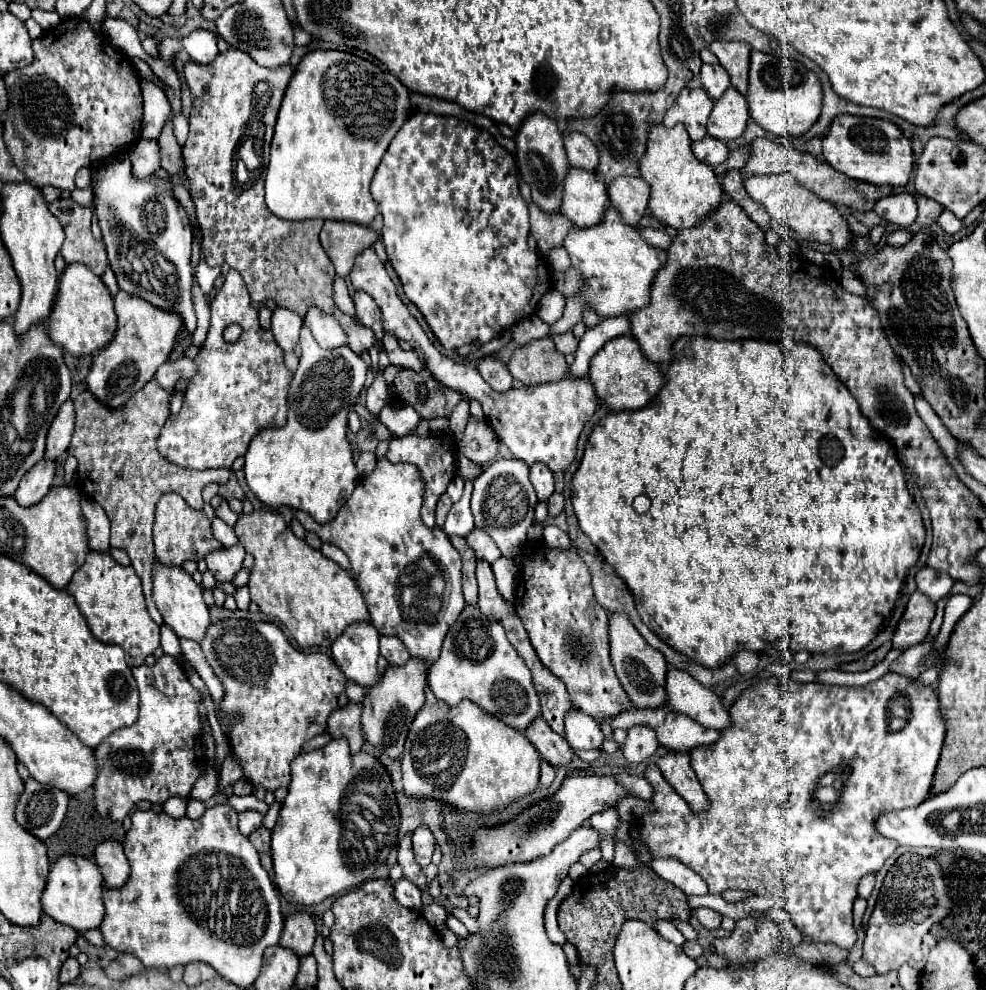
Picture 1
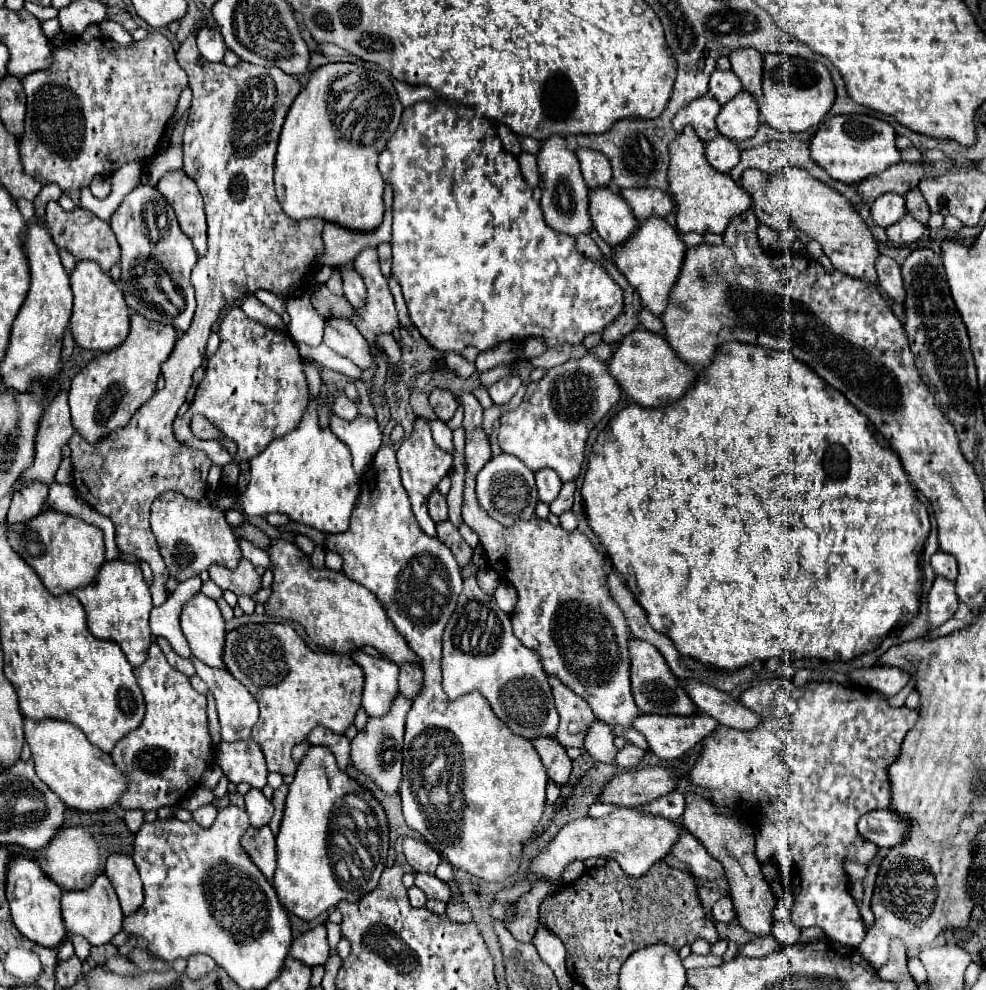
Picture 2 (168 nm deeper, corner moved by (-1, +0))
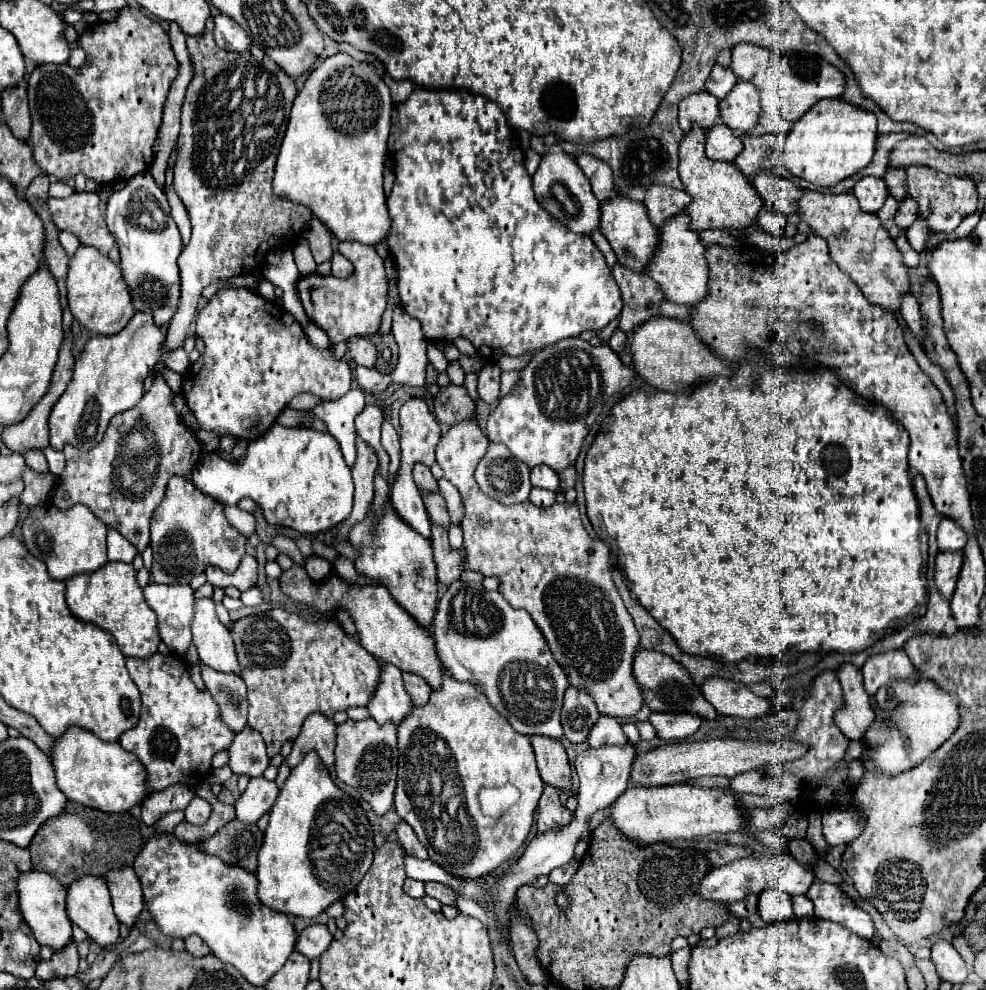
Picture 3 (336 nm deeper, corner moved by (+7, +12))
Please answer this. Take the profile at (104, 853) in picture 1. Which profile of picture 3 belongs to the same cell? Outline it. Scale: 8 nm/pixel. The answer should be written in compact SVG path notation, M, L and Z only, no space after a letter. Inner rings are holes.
M120 867L120 869L110 869L106 875L106 885L110 889L112 897L112 907L116 917L120 919L120 937L125 939L129 936L130 930L138 919L138 915L144 909L142 903L142 889L140 881L134 873L132 867ZM124 923L124 924L122 924ZM128 925L128 927L126 926Z

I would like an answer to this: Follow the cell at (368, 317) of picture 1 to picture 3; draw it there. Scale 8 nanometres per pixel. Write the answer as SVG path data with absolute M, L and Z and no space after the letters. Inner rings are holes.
M340 253L332 255L332 275L338 279L346 279L352 275L352 263Z

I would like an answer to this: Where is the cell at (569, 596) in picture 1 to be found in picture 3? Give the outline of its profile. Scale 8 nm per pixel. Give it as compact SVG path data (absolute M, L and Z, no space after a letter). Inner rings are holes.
M470 417L470 421L462 421L454 425L436 447L436 463L442 467L444 477L460 491L466 515L462 519L464 531L464 549L466 549L466 569L480 571L482 575L494 575L500 579L500 595L514 607L526 609L534 619L536 627L542 631L554 659L562 665L568 683L580 691L586 691L598 711L610 717L632 717L642 707L642 693L632 677L632 661L638 651L638 631L634 627L632 617L628 615L622 597L612 581L610 591L610 547L592 539L582 521L576 505L550 505L546 509L532 505L530 501L516 505L500 505L498 501L488 499L480 493L474 481L474 469L482 455L486 453L488 439L478 427L478 421Z

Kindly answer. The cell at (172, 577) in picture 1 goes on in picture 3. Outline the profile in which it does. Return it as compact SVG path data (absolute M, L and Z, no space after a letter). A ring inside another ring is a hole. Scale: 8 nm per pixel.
M202 597L194 601L194 617L190 623L190 631L192 643L196 645L202 663L210 665L216 671L240 675L230 631L218 621L212 599Z

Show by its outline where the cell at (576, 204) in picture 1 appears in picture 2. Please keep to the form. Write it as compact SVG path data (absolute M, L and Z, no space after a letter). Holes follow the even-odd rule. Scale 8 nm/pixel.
M608 187L590 191L590 215L594 229L610 247L624 245L640 225L622 195L612 193Z

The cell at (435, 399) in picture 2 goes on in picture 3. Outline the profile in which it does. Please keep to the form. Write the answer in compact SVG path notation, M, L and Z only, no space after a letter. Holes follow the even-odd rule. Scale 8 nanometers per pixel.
M458 385L440 387L440 393L432 397L432 403L438 421L444 425L456 425L464 421L468 415L476 413L474 401L468 397L466 389Z

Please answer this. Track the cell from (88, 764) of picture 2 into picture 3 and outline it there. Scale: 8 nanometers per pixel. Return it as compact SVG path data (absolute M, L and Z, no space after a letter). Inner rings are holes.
M68 727L62 737L54 737L48 757L56 771L56 785L70 801L112 813L128 811L146 797L146 771L136 755L124 751L118 743L102 741L90 731Z

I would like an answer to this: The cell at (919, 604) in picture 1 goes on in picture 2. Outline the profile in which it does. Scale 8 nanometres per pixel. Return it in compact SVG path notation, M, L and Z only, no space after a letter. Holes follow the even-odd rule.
M936 577L930 597L928 597L928 619L934 627L940 627L958 609L958 595L956 595L956 585L954 581L948 581L946 577Z

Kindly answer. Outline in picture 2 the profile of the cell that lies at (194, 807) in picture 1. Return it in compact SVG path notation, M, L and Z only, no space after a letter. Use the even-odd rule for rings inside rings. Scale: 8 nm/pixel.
M204 805L204 807L200 807L200 809L196 809L196 811L192 813L194 821L196 821L200 827L204 827L204 829L212 827L212 823L216 821L216 815L218 815L218 809L216 809L214 805Z

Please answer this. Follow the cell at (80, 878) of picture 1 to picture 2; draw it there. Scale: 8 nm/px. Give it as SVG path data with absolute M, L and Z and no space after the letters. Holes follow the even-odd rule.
M98 875L96 881L90 885L90 889L78 891L78 893L64 893L62 897L62 915L68 933L76 933L86 937L92 945L106 945L112 941L116 933L122 931L122 911L116 899L116 893L108 881L108 877Z

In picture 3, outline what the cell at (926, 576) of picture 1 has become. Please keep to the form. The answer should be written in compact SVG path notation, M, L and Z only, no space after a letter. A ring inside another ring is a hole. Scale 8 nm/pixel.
M942 519L936 533L936 543L940 551L960 551L966 545L966 533L950 519Z

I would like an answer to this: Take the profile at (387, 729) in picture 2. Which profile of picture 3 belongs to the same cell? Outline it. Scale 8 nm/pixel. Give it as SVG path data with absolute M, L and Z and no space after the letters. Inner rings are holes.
M372 717L364 721L346 721L336 727L336 773L340 781L356 787L376 815L384 815L394 801L396 789L396 725L378 725Z

